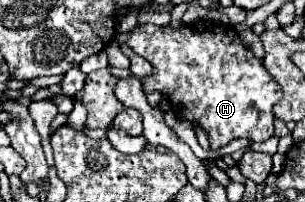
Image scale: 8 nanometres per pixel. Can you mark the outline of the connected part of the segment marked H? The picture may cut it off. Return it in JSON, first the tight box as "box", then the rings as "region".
{"box":[126,22,282,150],"region":[[[196,22],[196,24],[188,24],[188,26],[182,26],[178,30],[174,28],[160,28],[160,26],[152,26],[152,24],[142,24],[142,26],[136,26],[132,28],[126,44],[142,58],[146,58],[150,64],[152,64],[152,74],[146,76],[142,80],[142,88],[144,88],[144,94],[150,94],[150,92],[160,92],[168,98],[170,106],[172,106],[172,112],[180,118],[186,118],[190,120],[192,124],[200,124],[206,132],[208,132],[208,138],[210,138],[210,148],[212,150],[218,150],[222,146],[226,146],[228,142],[232,142],[234,138],[246,138],[246,140],[252,140],[252,142],[266,142],[272,134],[274,134],[274,116],[272,116],[272,106],[282,98],[282,92],[280,92],[280,84],[270,76],[270,72],[264,68],[264,62],[260,58],[256,58],[240,40],[240,36],[236,34],[234,28],[224,28],[220,24],[212,24],[212,22]]]}

